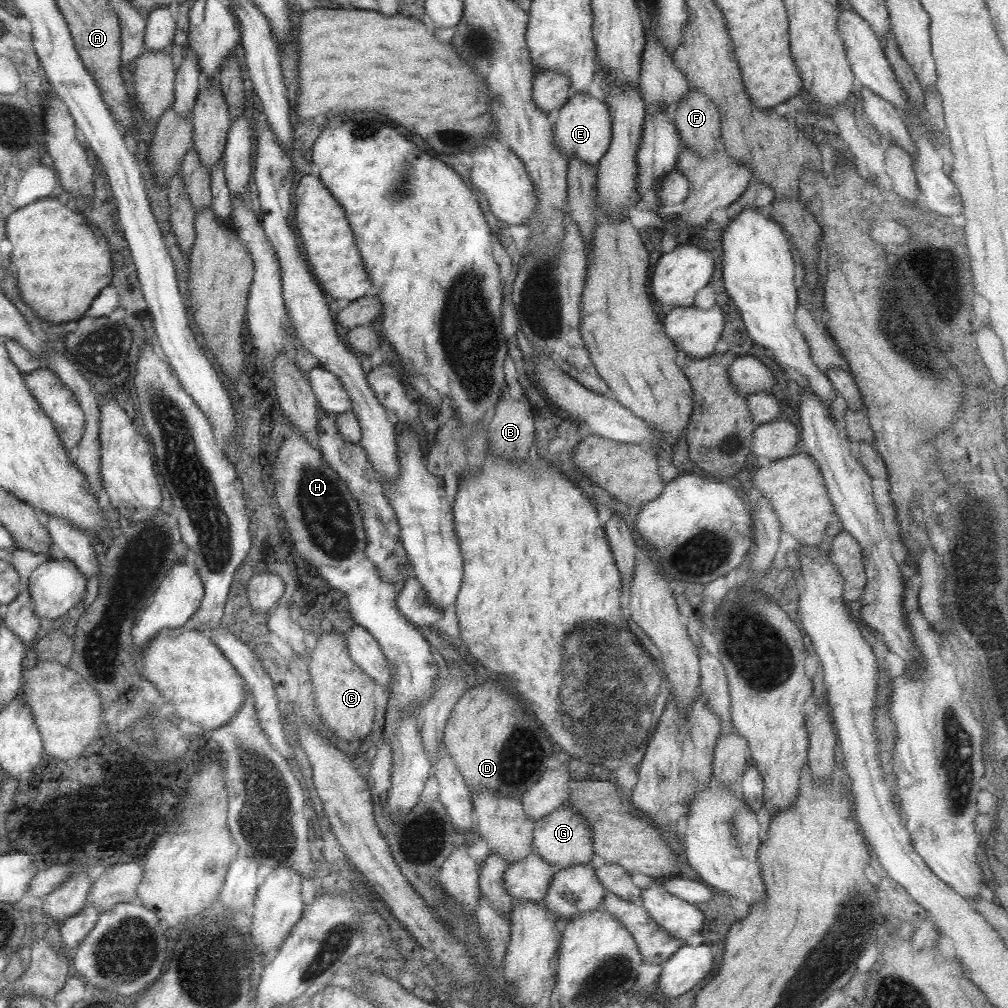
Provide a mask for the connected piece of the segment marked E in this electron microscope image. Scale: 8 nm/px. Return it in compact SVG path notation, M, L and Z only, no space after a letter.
M577 93L568 98L558 110L558 116L553 123L553 139L559 151L569 157L577 157L585 165L596 165L605 154L611 138L611 119L607 105L601 99L591 97L586 93Z

